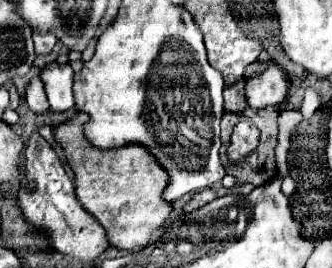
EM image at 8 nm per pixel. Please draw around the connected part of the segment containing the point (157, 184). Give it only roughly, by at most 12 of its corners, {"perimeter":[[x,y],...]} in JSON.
{"perimeter":[[87,113],[55,129],[77,197],[113,247],[169,219],[169,173],[143,145],[93,147]]}

